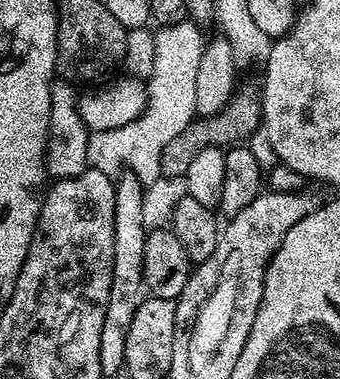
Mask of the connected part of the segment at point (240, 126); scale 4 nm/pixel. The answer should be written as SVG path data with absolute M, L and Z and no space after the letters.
M241 83L232 93L230 102L226 102L226 106L217 116L202 116L193 119L192 123L186 126L186 130L182 130L182 134L178 134L178 138L174 138L174 142L170 142L166 150L162 150L161 173L165 177L184 176L194 156L204 147L224 148L247 141L262 124L261 95L261 89L257 85L255 88L252 84Z

